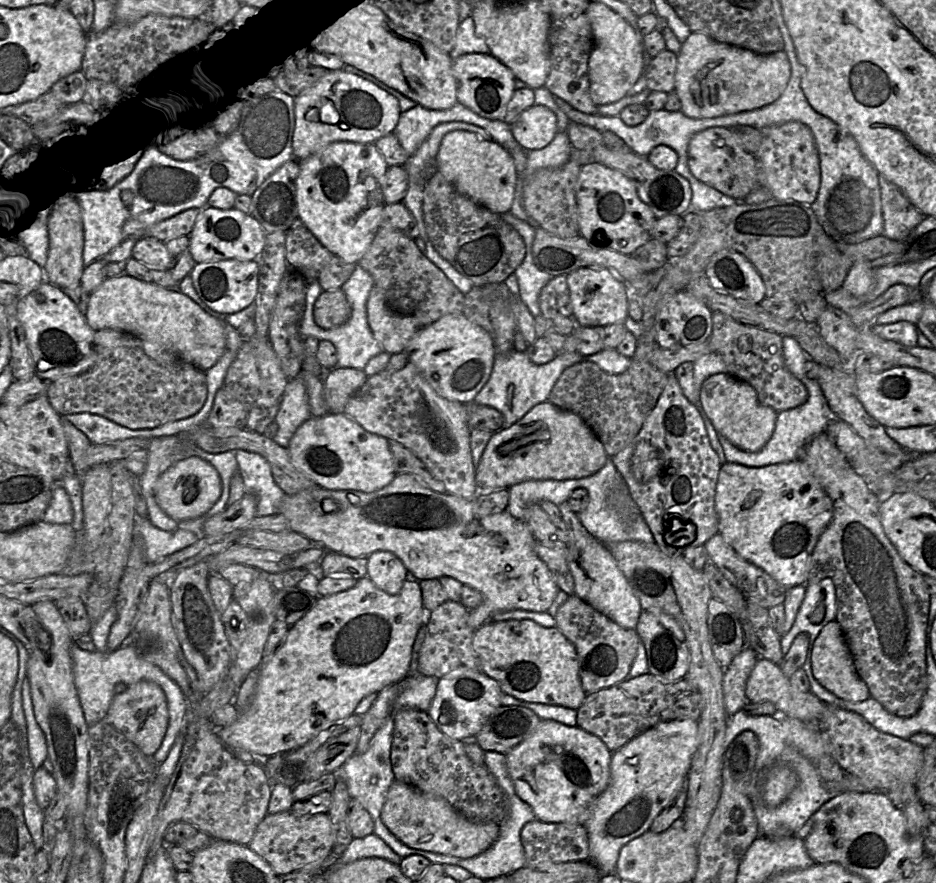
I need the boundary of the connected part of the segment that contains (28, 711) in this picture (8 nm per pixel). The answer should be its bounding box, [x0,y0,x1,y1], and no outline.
[21,679,48,770]

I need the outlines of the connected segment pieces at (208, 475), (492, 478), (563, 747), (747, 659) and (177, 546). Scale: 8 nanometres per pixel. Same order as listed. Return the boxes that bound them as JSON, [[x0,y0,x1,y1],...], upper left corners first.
[[154,456,222,522],[475,401,607,495],[505,719,612,825],[722,645,758,717],[136,515,200,563]]

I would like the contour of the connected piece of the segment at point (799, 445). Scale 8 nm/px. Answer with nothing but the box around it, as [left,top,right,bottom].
[717,378,833,467]

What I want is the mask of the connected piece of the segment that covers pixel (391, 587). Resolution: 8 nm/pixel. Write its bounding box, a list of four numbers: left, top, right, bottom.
[367,551,408,595]

